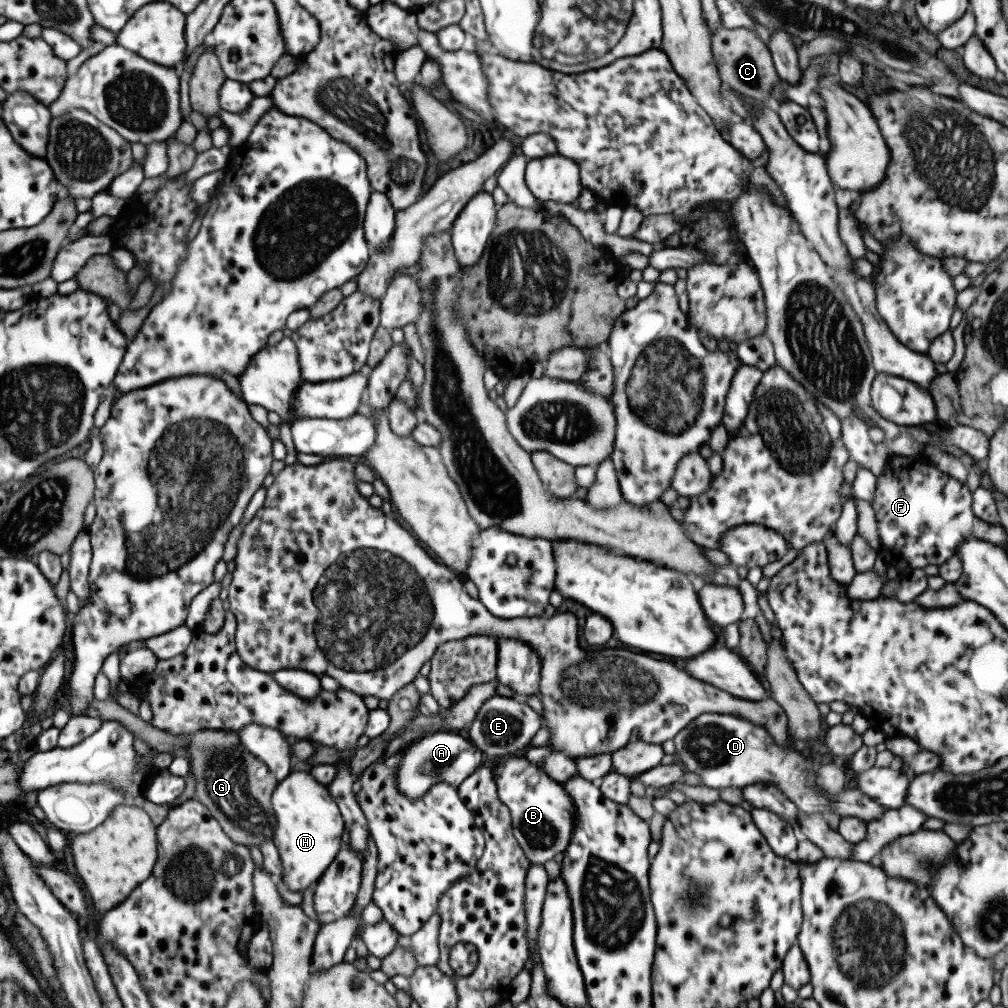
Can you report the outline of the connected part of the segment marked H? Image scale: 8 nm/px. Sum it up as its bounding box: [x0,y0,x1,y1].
[271,767,345,892]

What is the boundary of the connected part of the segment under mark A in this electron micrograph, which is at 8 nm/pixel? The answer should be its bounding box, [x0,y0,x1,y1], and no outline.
[395,729,484,800]

